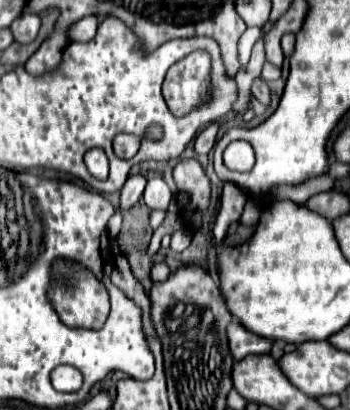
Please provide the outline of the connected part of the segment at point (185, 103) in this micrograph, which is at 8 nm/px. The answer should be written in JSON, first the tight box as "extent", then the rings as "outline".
{"extent":[163,50,213,118],"outline":[[[195,50],[173,64],[163,82],[163,98],[173,116],[183,118],[213,98],[211,56]]]}

